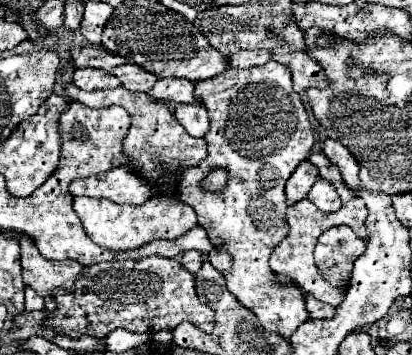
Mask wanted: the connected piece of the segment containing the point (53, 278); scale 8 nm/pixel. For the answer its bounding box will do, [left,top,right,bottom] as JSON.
[19,233,83,309]

